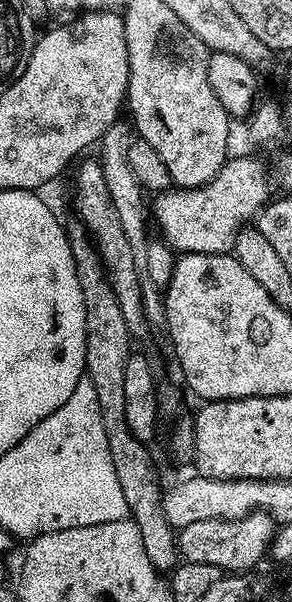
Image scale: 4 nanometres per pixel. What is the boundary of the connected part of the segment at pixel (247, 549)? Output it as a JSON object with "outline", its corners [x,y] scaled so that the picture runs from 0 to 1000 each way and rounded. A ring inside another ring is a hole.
{"outline":[[[873,850],[812,860],[808,864],[685,864],[675,870],[644,870],[606,882],[603,899],[620,925],[640,934],[671,937],[726,937],[747,940],[764,950],[856,950],[901,925],[914,925],[928,900],[938,899],[945,869],[918,854]]]}

